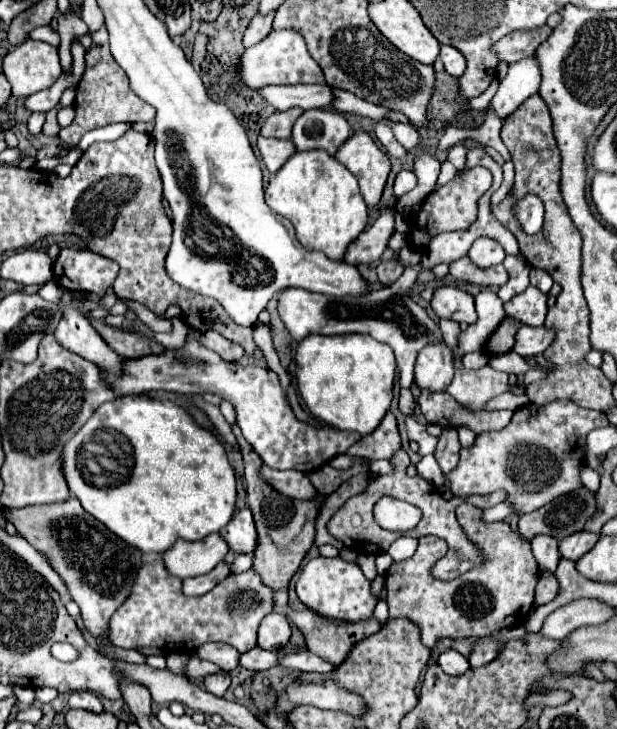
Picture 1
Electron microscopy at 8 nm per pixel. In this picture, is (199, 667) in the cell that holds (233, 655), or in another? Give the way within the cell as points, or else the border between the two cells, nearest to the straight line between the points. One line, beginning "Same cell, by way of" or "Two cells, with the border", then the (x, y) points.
Two cells, with the border (194, 653), (194, 655), (197, 655), (199, 658), (202, 658), (203, 660), (212, 662), (214, 665), (217, 665), (221, 670), (224, 671)

